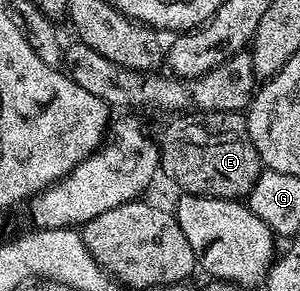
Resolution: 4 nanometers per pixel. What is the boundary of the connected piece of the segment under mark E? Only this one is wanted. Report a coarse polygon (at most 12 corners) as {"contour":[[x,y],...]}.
{"contour":[[238,112],[175,117],[160,170],[242,200],[264,167]]}

